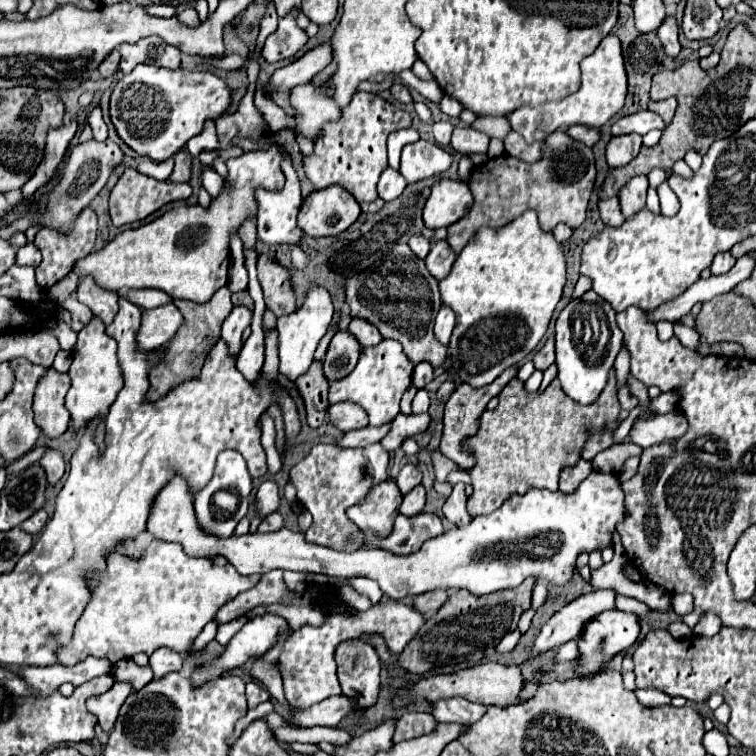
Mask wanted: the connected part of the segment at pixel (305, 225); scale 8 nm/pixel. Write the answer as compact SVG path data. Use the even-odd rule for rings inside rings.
M335 184L325 190L315 190L303 200L297 224L305 234L313 238L337 236L345 232L359 218L359 214L361 208L355 202L355 198ZM335 218L335 224L329 222Z

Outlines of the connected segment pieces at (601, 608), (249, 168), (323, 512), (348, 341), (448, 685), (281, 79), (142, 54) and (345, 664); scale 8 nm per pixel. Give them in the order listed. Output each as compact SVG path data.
M595 590L591 594L579 596L563 610L553 614L537 634L531 646L531 658L539 656L547 650L559 648L561 644L575 640L583 626L593 620L597 614L615 608L615 592L613 590Z
M277 146L263 150L263 152L247 152L241 154L239 158L227 160L229 168L229 178L227 186L223 188L223 194L213 200L209 210L203 210L201 206L181 206L165 212L161 218L153 220L151 224L145 224L137 230L127 230L121 232L113 242L109 242L103 250L91 252L83 260L79 260L73 266L73 272L79 276L93 276L99 286L105 290L115 290L115 292L127 292L131 288L157 288L169 294L171 298L181 298L181 300L191 300L197 304L209 302L209 298L227 284L227 270L229 270L229 234L237 232L239 224L247 216L257 214L257 202L253 198L253 190L263 186L267 190L281 190L285 184L285 176L281 172L281 150Z
M315 444L311 452L291 470L291 484L297 488L297 500L313 514L313 524L305 532L311 544L325 544L335 550L353 552L361 548L361 530L347 518L347 508L361 502L373 484L387 478L389 454L381 444L367 448L337 448L333 444Z
M337 332L323 360L323 374L329 382L345 378L357 366L361 344L349 332Z
M487 662L487 664L479 664L473 668L465 668L459 670L455 674L447 674L447 676L431 676L431 678L421 678L413 688L409 688L409 694L419 696L423 700L441 700L441 698L455 698L461 696L469 702L477 702L477 704L485 704L485 706L513 706L517 702L523 702L525 698L521 696L523 690L523 676L519 666L503 666L499 662Z
M323 42L309 52L305 52L299 60L289 66L275 70L271 76L269 90L291 90L299 84L307 84L317 72L321 72L333 60L331 42Z
M157 36L141 38L135 44L121 44L119 52L121 52L119 70L125 74L131 72L137 64L155 64L175 70L179 68L181 62L181 52L175 46L167 46L167 42L163 42Z
M347 640L335 654L343 696L355 700L355 710L365 710L377 702L381 660L363 640Z

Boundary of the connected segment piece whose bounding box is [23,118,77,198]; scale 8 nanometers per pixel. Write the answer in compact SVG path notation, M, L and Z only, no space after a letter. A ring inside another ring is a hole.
M71 118L71 122L63 124L61 128L49 130L49 134L45 138L45 154L43 154L41 166L37 166L33 178L29 178L29 182L23 186L23 198L29 198L31 194L35 194L41 186L45 186L53 178L53 174L55 174L59 162L63 160L75 132L77 132L75 118Z

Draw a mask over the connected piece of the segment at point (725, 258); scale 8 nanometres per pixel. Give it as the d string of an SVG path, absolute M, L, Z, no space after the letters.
M721 252L721 254L717 254L715 260L713 260L711 274L725 274L733 264L735 264L735 258L731 256L731 252Z

